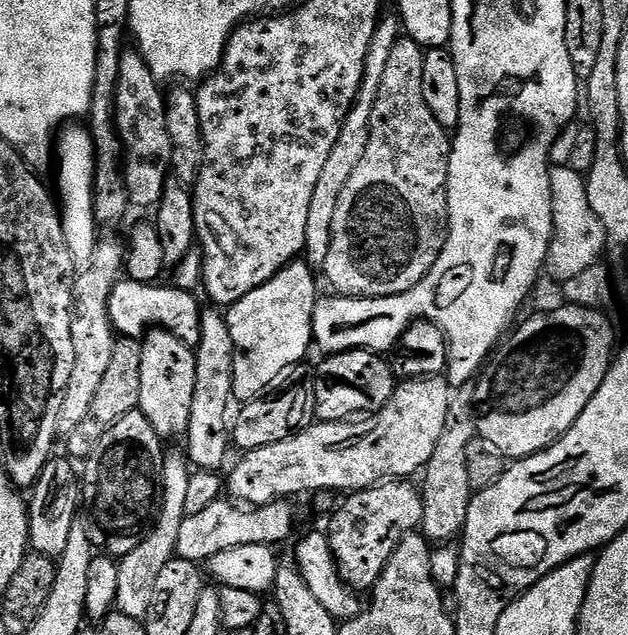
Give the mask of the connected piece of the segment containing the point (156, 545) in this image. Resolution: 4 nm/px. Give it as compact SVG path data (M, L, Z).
M166 452L163 463L163 475L161 476L161 500L155 527L149 532L149 538L135 551L131 551L119 561L119 595L115 606L123 615L143 619L149 613L151 599L155 599L155 582L167 567L174 560L179 543L179 527L183 527L183 519L187 511L186 496L191 479L189 478L191 466L188 456L184 452Z

